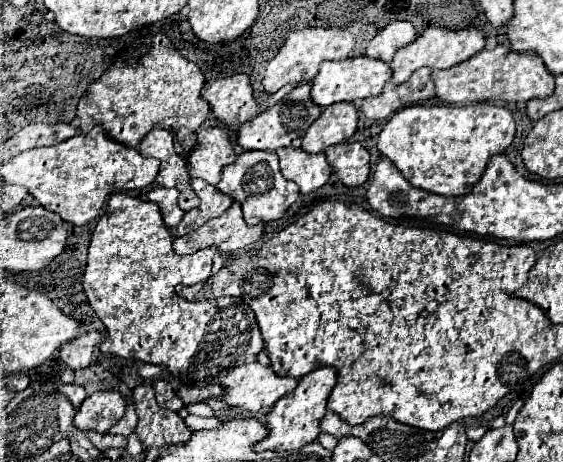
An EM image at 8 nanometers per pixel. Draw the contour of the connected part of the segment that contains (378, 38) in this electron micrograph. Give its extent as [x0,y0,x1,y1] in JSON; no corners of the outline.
[365,21,417,63]

